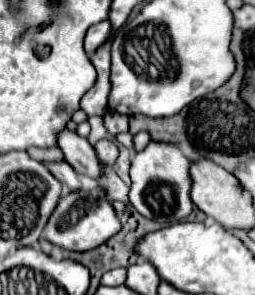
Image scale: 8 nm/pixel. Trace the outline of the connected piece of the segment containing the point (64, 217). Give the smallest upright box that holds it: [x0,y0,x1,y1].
[44,188,120,250]

